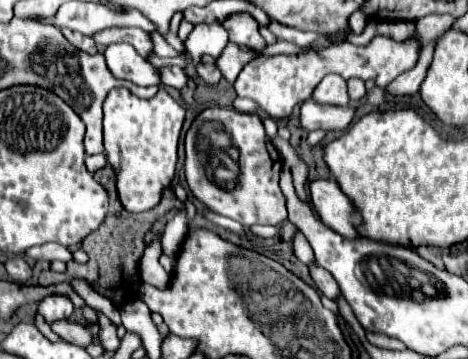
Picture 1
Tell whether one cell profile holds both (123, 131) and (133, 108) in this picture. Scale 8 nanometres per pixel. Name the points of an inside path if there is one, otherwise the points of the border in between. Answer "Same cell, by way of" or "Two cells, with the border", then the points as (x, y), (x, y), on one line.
Same cell, by way of (123, 118)

